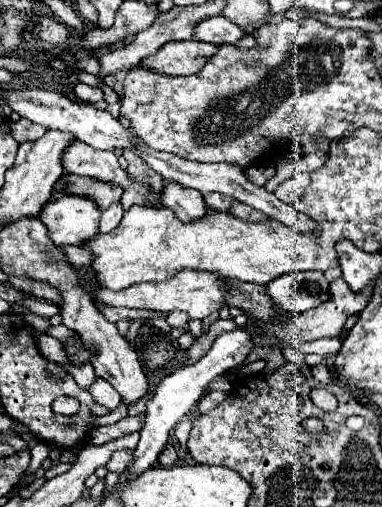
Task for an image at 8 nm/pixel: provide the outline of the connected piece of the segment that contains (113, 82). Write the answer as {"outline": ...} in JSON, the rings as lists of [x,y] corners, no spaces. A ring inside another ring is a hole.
{"outline":[[[127,70],[125,72],[115,72],[113,76],[107,76],[103,82],[109,86],[109,88],[113,88],[119,96],[123,96],[123,78],[127,76]]]}

